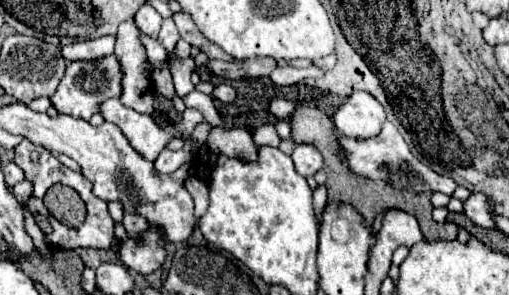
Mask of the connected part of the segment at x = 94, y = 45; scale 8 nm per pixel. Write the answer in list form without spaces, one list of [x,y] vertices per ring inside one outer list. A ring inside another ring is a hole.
[[[102,36],[102,38],[94,38],[94,40],[82,40],[82,42],[74,42],[68,46],[62,46],[62,56],[68,62],[74,60],[86,60],[86,62],[94,62],[100,60],[104,56],[114,54],[114,36]]]

